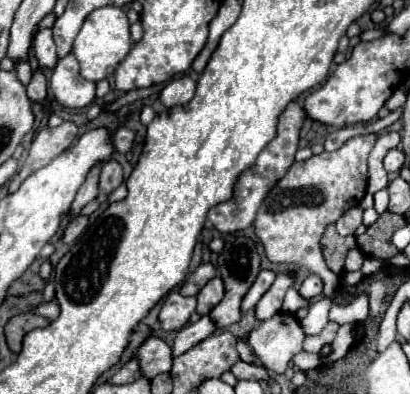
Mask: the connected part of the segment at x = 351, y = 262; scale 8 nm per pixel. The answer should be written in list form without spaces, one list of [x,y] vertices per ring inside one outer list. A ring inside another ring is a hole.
[[[359,248],[349,250],[347,260],[345,260],[345,270],[347,270],[347,272],[351,272],[351,270],[361,270],[363,260],[365,260],[365,256],[361,254],[361,250],[359,250]]]

